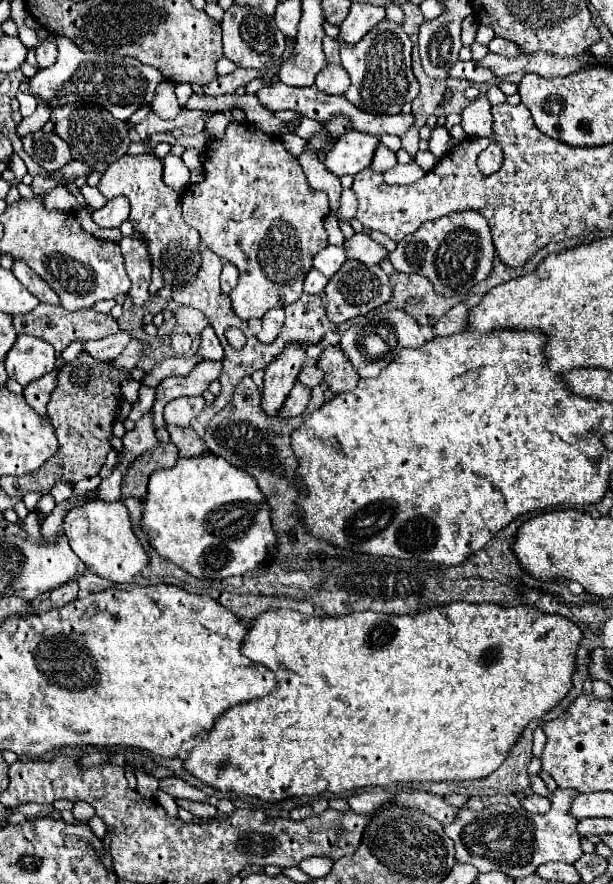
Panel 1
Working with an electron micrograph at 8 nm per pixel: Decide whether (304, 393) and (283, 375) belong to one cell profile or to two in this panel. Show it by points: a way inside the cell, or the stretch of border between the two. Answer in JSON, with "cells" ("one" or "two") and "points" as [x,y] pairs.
{"cells":"two","points":[[279,414],[287,395],[298,380]]}

